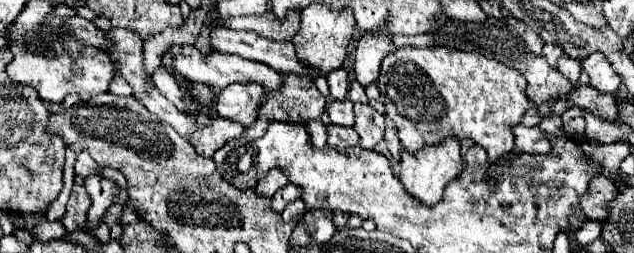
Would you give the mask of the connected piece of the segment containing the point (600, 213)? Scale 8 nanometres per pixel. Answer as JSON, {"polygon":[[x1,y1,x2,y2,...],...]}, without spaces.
{"polygon":[[595,175,585,191,585,195,579,197,581,211,587,219,603,219,607,217,607,205,615,197,615,185,611,179]]}

